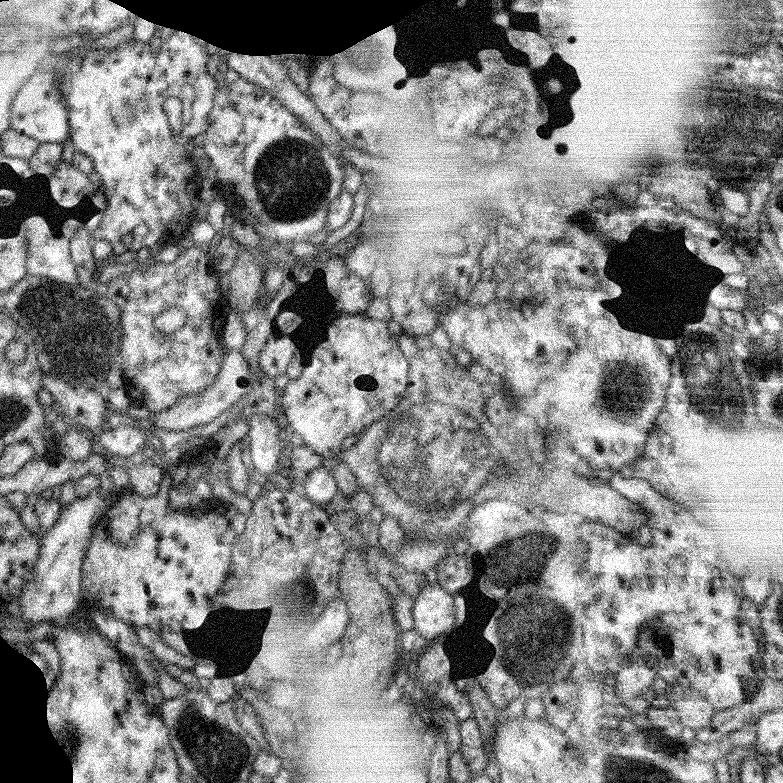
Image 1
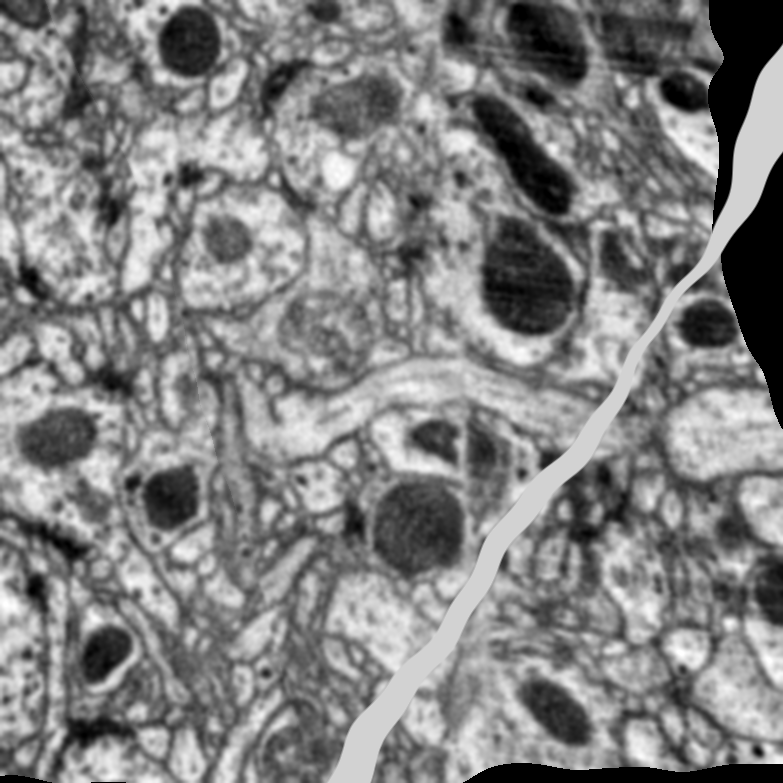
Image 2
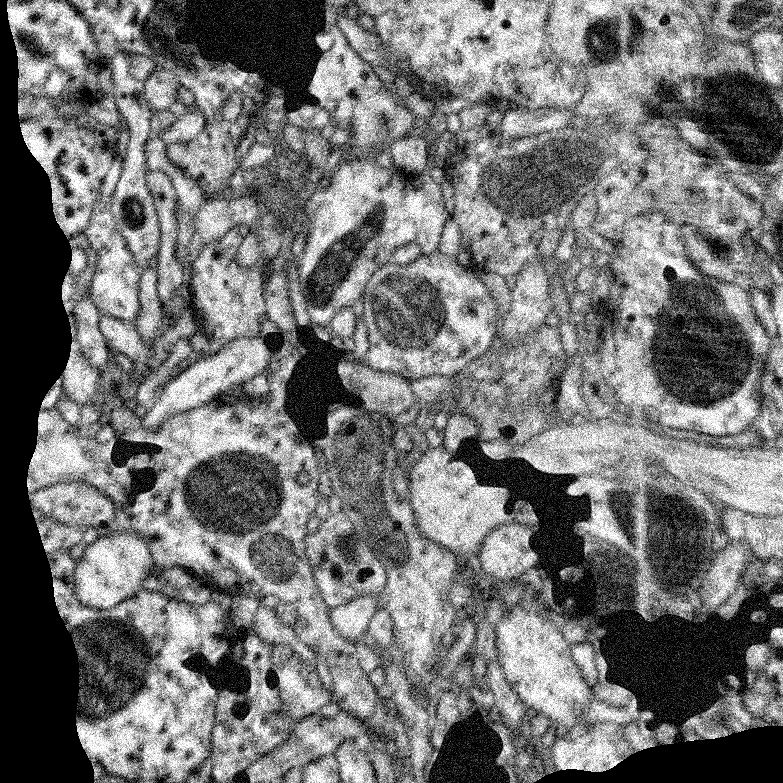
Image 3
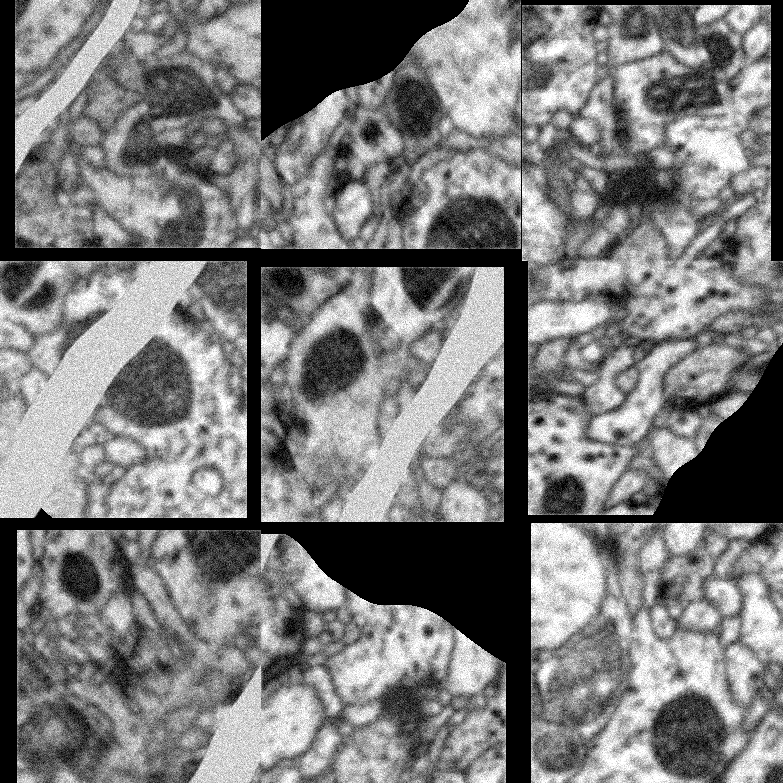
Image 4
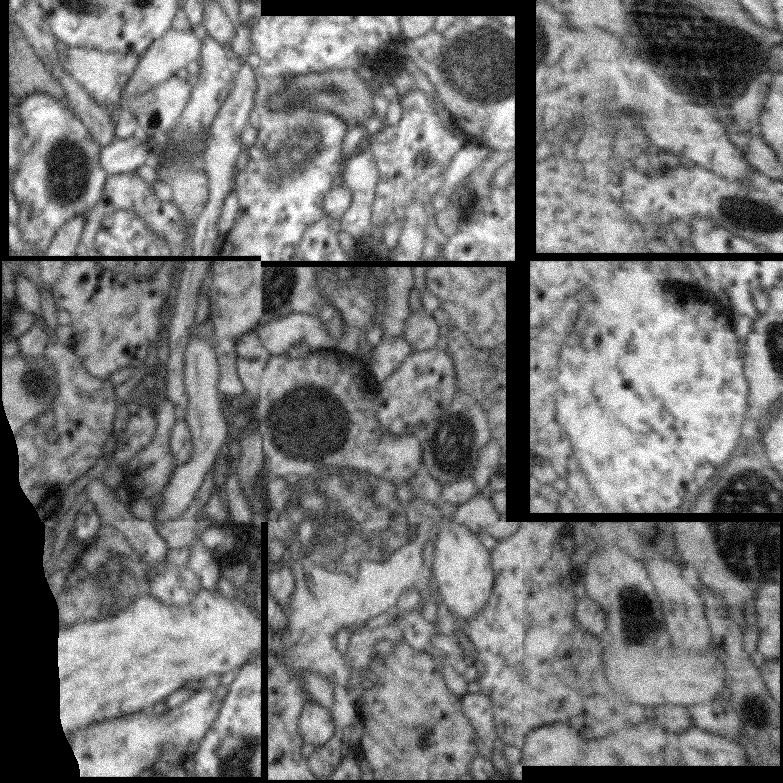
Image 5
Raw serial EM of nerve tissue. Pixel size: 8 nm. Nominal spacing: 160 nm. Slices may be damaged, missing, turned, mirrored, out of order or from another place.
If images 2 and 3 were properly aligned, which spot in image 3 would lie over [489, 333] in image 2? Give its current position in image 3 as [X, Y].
[664, 396]

